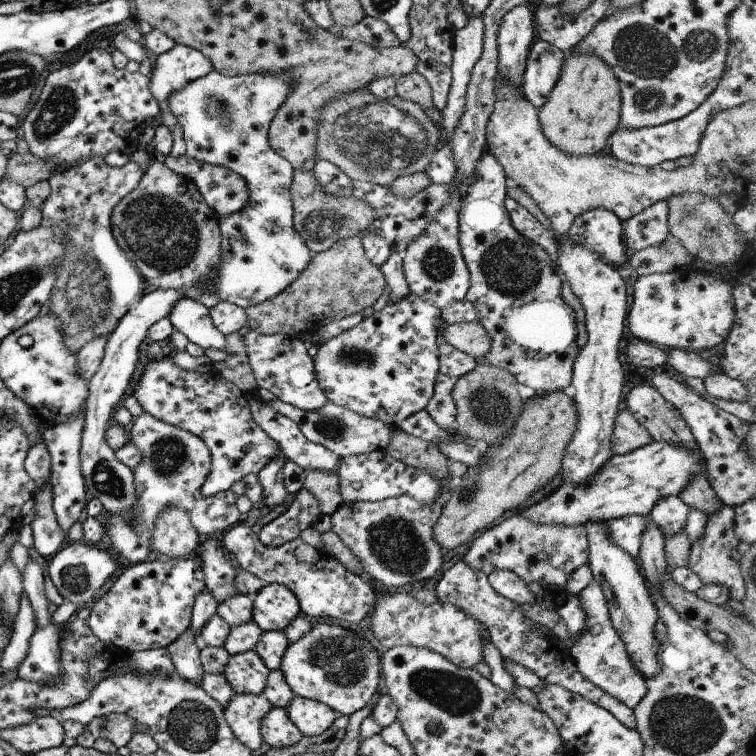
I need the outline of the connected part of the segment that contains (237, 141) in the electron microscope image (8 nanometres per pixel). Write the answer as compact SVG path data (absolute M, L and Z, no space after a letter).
M212 71L185 84L167 100L181 128L184 158L225 168L245 182L248 202L244 209L219 218L219 264L200 286L201 291L243 310L279 295L311 258L292 226L289 188L294 169L268 144L268 127L291 89L292 81L284 75L227 77Z

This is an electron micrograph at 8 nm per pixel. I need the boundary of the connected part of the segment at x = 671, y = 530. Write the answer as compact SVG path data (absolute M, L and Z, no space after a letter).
M675 496L661 498L649 512L649 518L665 539L683 533L690 509Z

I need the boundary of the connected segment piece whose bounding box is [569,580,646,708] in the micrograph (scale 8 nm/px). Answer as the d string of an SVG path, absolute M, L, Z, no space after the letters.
M592 580L588 586L585 586L584 590L579 592L577 597L581 603L579 607L586 612L587 619L581 637L569 651L576 670L592 686L597 686L599 690L629 708L635 707L641 701L641 698L645 697L645 679L630 663L623 642L611 625L601 588L597 585L597 582Z

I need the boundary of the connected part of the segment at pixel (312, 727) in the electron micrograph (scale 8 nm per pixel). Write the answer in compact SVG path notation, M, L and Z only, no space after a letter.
M295 696L285 710L289 721L305 737L321 735L336 720L335 712L325 704Z

